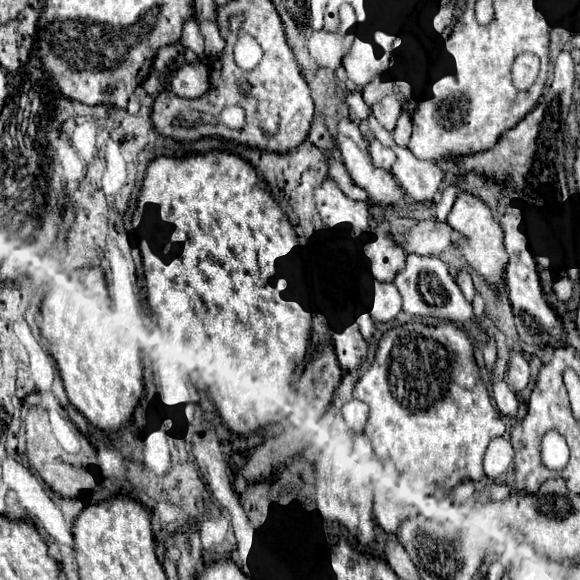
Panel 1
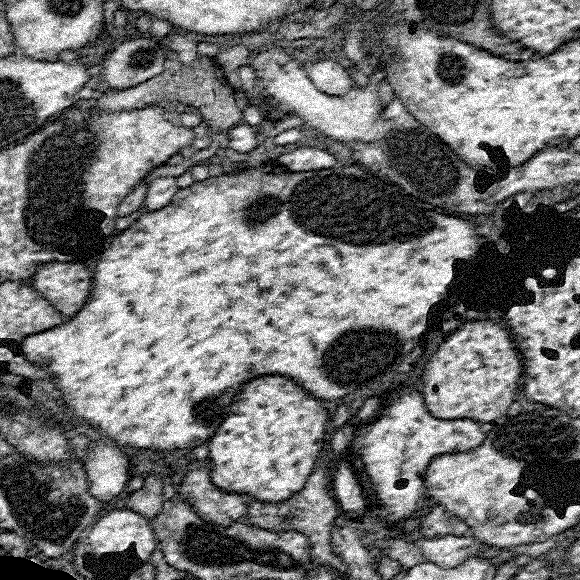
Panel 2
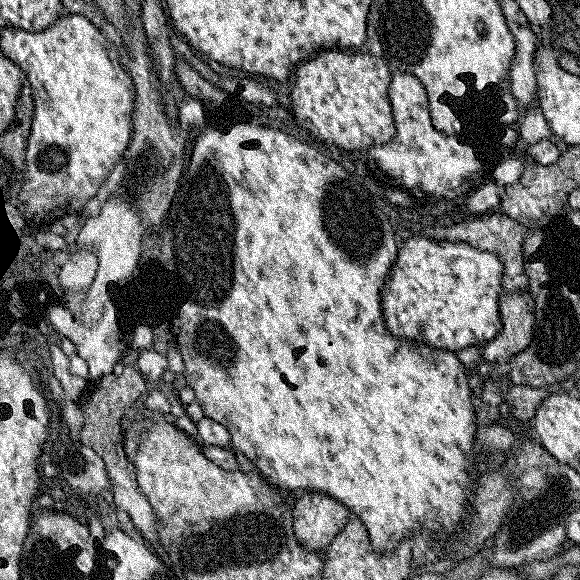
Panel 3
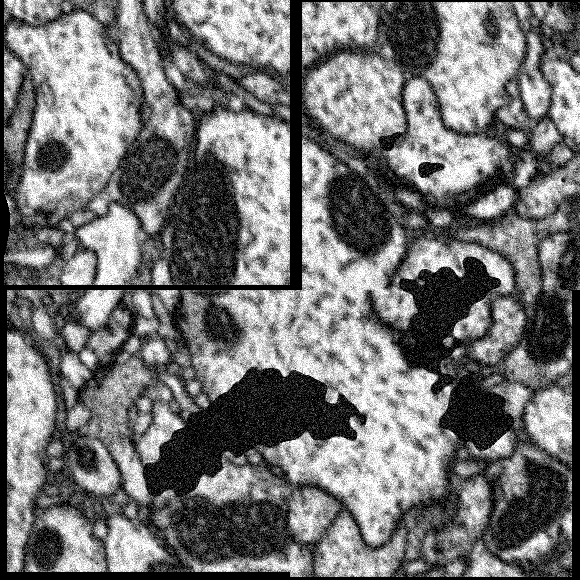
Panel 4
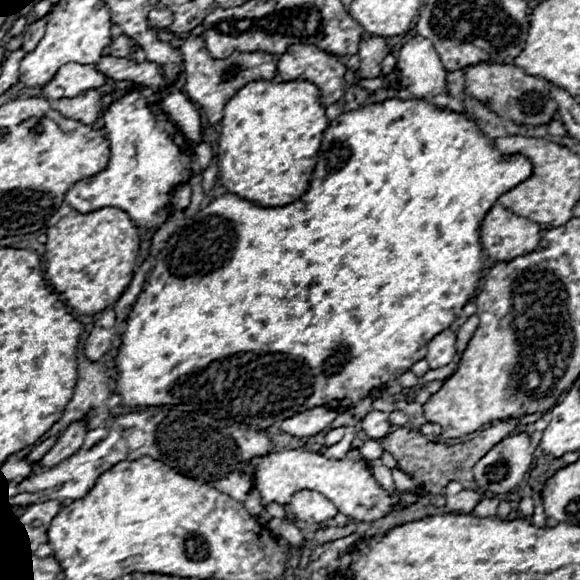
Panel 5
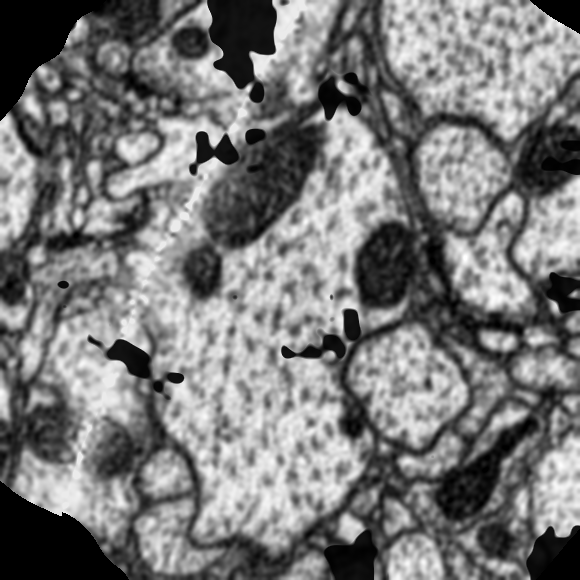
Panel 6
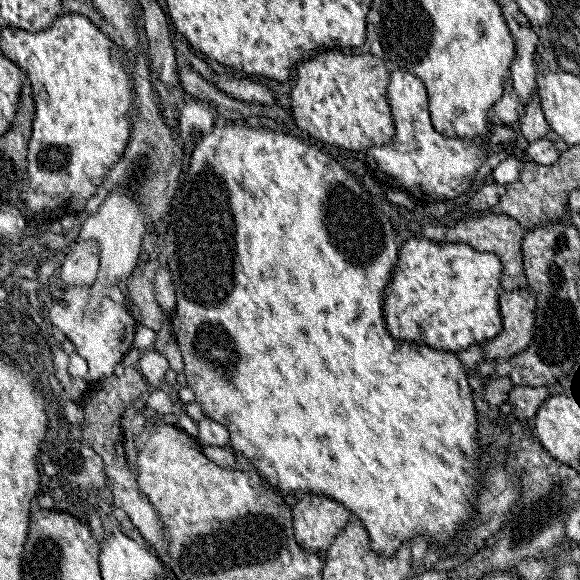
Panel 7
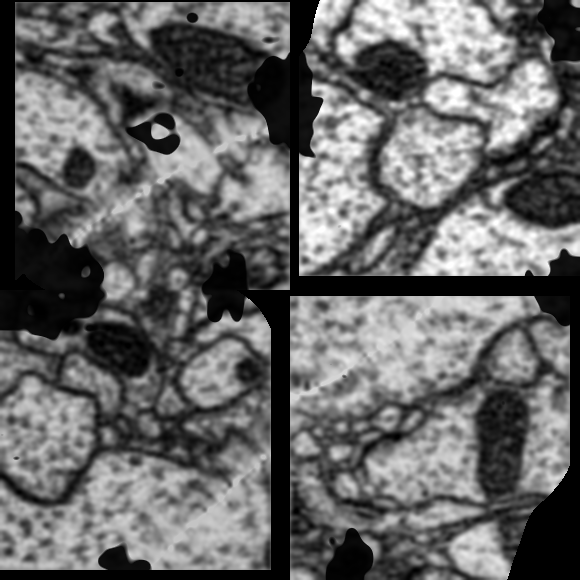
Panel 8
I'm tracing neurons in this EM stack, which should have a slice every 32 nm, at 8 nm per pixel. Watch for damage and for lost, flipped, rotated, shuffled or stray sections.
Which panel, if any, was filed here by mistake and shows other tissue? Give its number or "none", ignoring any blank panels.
1

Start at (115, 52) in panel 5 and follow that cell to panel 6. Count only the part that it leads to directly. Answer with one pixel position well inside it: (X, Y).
(578, 347)

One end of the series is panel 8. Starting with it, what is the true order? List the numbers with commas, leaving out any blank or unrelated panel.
8, 7, 3, 6, 4, 2, 5

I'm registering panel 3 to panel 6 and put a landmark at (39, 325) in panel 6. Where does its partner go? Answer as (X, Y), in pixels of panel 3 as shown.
(120, 473)

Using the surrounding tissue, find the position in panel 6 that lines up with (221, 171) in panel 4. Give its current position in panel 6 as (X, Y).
(312, 151)

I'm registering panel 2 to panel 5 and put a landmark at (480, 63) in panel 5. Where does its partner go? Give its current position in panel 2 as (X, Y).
(46, 458)

